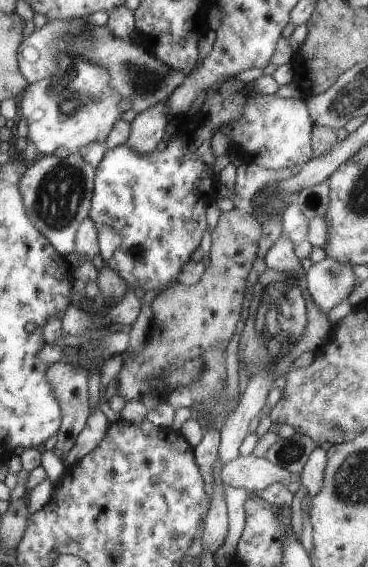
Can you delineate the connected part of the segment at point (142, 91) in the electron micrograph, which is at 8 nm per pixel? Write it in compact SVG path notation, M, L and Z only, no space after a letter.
M86 18L46 21L41 29L33 30L28 37L20 41L20 52L25 46L30 45L38 53L38 58L34 62L24 60L19 54L19 69L29 84L49 78L58 69L55 55L59 51L67 51L66 54L105 67L109 71L109 86L113 92L121 98L129 99L132 103L131 108L136 113L160 100L166 100L172 90L182 83L183 73L162 63L150 49L142 48L139 43L136 45L132 40L117 40L105 25L101 27L86 25Z

